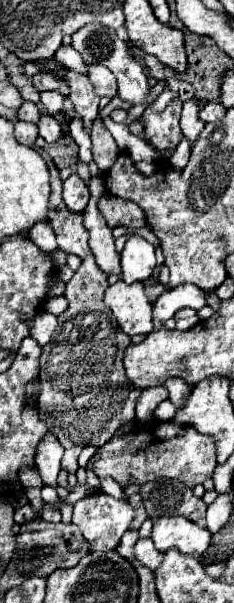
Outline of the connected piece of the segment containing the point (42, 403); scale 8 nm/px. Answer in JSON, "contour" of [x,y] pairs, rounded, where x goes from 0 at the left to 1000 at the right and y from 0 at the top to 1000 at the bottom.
{"contour":[[[222,267],[197,270],[214,280],[214,337],[205,363],[239,383],[248,410],[282,420],[316,420],[350,430],[350,439],[316,449],[316,459],[282,469],[291,512],[248,522],[248,542],[222,562],[179,575],[171,589],[171,635],[179,652],[162,658],[162,688],[197,698],[205,711],[248,725],[282,745],[265,774],[291,784],[325,784],[333,755],[350,741],[427,741],[419,725],[487,725],[504,705],[573,698],[573,672],[598,648],[530,619],[521,589],[556,572],[556,559],[504,546],[479,516],[444,506],[436,493],[462,476],[462,453],[444,453],[376,410],[376,383],[350,373],[350,353],[308,353],[265,337],[265,300]]]}

